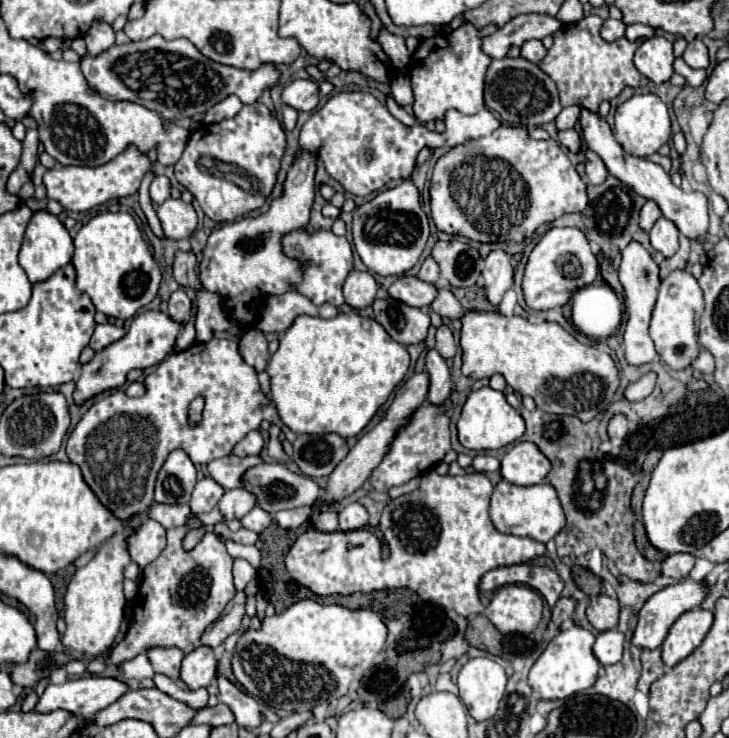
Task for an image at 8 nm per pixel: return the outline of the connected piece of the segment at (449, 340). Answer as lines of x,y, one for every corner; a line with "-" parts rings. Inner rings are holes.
439,326
437,334
435,334
435,350
443,356
443,358
453,358
457,352
457,344
455,338
451,334
451,330
447,326

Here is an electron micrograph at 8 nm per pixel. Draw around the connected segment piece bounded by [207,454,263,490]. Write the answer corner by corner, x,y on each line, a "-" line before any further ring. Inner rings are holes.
231,454
225,458
213,460
207,468
209,468
209,476
213,480
217,480
225,490
229,490
229,488
241,488
243,486
243,474
257,464
263,464
261,456
239,458
235,454

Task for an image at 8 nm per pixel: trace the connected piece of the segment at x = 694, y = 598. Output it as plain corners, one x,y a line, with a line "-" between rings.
683,578
681,582
673,584
673,586
665,586
663,590
655,592
641,608
639,612
639,624
635,628
635,634
633,634
633,646
639,646
639,648
647,648
647,650
655,650
655,648
661,648
669,628
675,624
675,620
683,614
683,612
689,612
693,608
697,608
703,598
707,596
705,592
705,584
703,582
695,582
691,578

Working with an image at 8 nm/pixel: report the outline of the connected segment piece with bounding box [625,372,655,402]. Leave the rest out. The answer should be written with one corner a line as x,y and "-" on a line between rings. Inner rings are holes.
651,372
651,374
647,374
647,376
643,376
639,382
635,382
635,384
631,384
631,388
627,390
627,398
629,400
643,400
645,396
649,396
651,394
651,390
653,390
653,384
655,384
655,374

